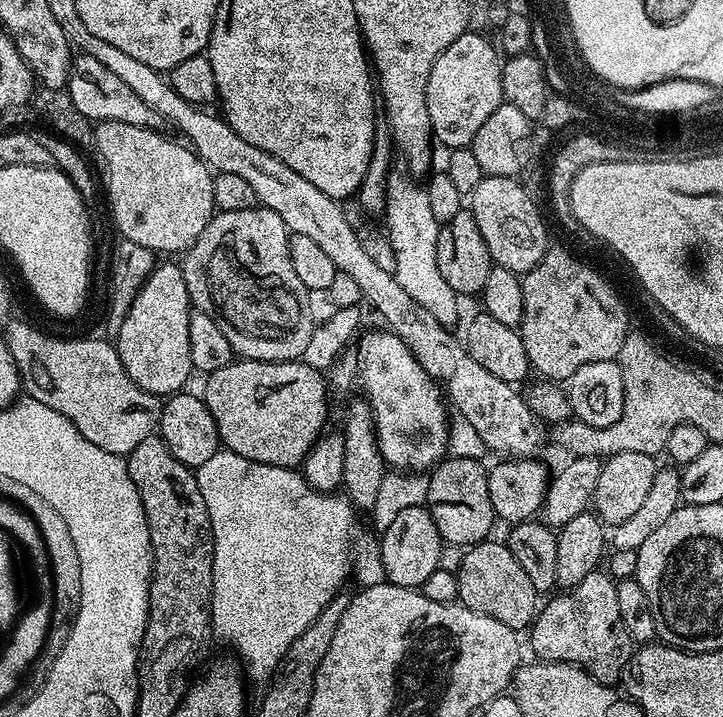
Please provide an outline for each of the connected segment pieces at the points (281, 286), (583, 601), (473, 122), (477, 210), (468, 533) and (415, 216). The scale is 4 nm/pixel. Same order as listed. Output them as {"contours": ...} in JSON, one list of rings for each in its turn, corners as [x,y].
{"contours":[[[[257,206],[250,210],[217,211],[182,256],[184,281],[193,309],[210,314],[222,330],[233,353],[245,360],[300,360],[310,343],[314,319],[308,287],[298,278],[290,262],[289,231],[272,209]]],[[[597,570],[586,574],[582,582],[578,582],[572,588],[561,591],[561,596],[553,595],[548,605],[537,611],[536,619],[530,625],[532,632],[532,648],[537,652],[539,659],[544,662],[559,662],[562,664],[575,664],[583,668],[600,684],[615,685],[623,677],[628,659],[634,651],[634,642],[622,626],[622,613],[618,611],[618,598],[616,597],[617,581],[608,575],[607,571]]],[[[475,30],[462,33],[434,62],[430,78],[426,82],[426,110],[430,110],[430,126],[433,137],[445,144],[445,149],[466,148],[471,145],[474,134],[482,122],[498,110],[504,100],[500,70],[502,56],[497,45],[479,36]]],[[[485,175],[470,194],[470,211],[474,222],[478,222],[478,230],[482,230],[482,238],[486,238],[486,250],[490,250],[493,265],[517,274],[538,266],[550,247],[544,216],[520,182],[515,176]]],[[[449,455],[431,469],[428,476],[426,507],[438,526],[438,534],[445,544],[471,546],[493,535],[492,524],[497,523],[494,506],[490,506],[490,486],[485,465],[480,460]]],[[[389,175],[387,204],[382,215],[383,227],[394,250],[395,276],[415,304],[422,306],[422,310],[430,313],[440,324],[452,326],[456,320],[458,293],[438,270],[438,234],[441,224],[430,210],[427,191],[421,185],[419,188],[415,179],[404,176]]]]}

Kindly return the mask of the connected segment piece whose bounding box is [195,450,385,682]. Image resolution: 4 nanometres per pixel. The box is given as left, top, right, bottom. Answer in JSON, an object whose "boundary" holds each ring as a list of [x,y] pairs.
{"boundary":[[[219,450],[212,458],[202,463],[200,468],[195,469],[195,473],[198,490],[202,493],[202,502],[206,502],[206,514],[210,514],[210,530],[214,534],[211,635],[225,640],[230,647],[236,648],[237,654],[240,655],[241,661],[239,660],[239,663],[249,677],[252,675],[256,680],[267,681],[282,662],[286,650],[290,650],[290,646],[294,646],[294,638],[298,638],[298,634],[302,634],[302,630],[306,630],[306,626],[310,626],[310,622],[314,622],[314,618],[318,618],[318,614],[322,614],[322,610],[326,610],[326,606],[343,589],[340,587],[343,586],[344,579],[351,574],[352,568],[356,571],[357,585],[369,588],[375,584],[385,583],[382,558],[375,543],[368,544],[368,540],[364,536],[360,536],[356,540],[356,516],[358,516],[358,512],[357,509],[353,508],[352,503],[343,495],[320,492],[316,488],[312,488],[305,482],[303,475],[296,468],[266,466],[262,462],[250,462],[250,458],[242,458],[242,454]]]}

